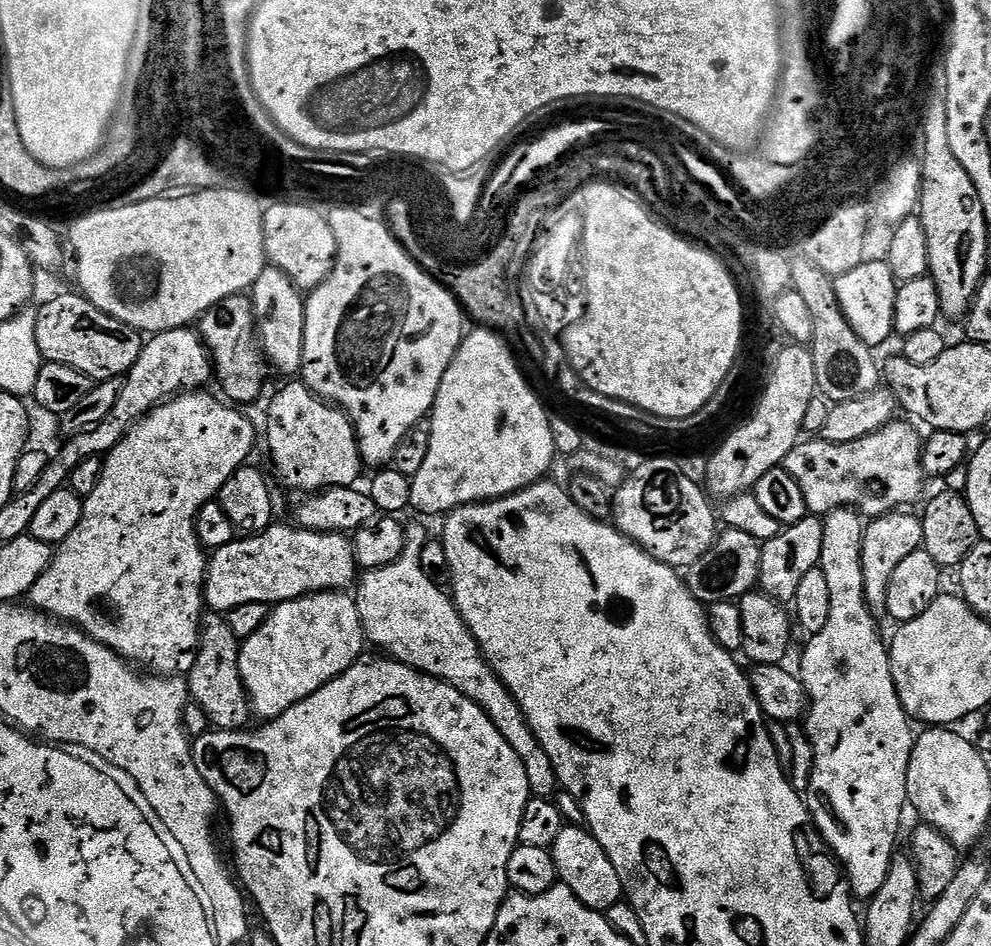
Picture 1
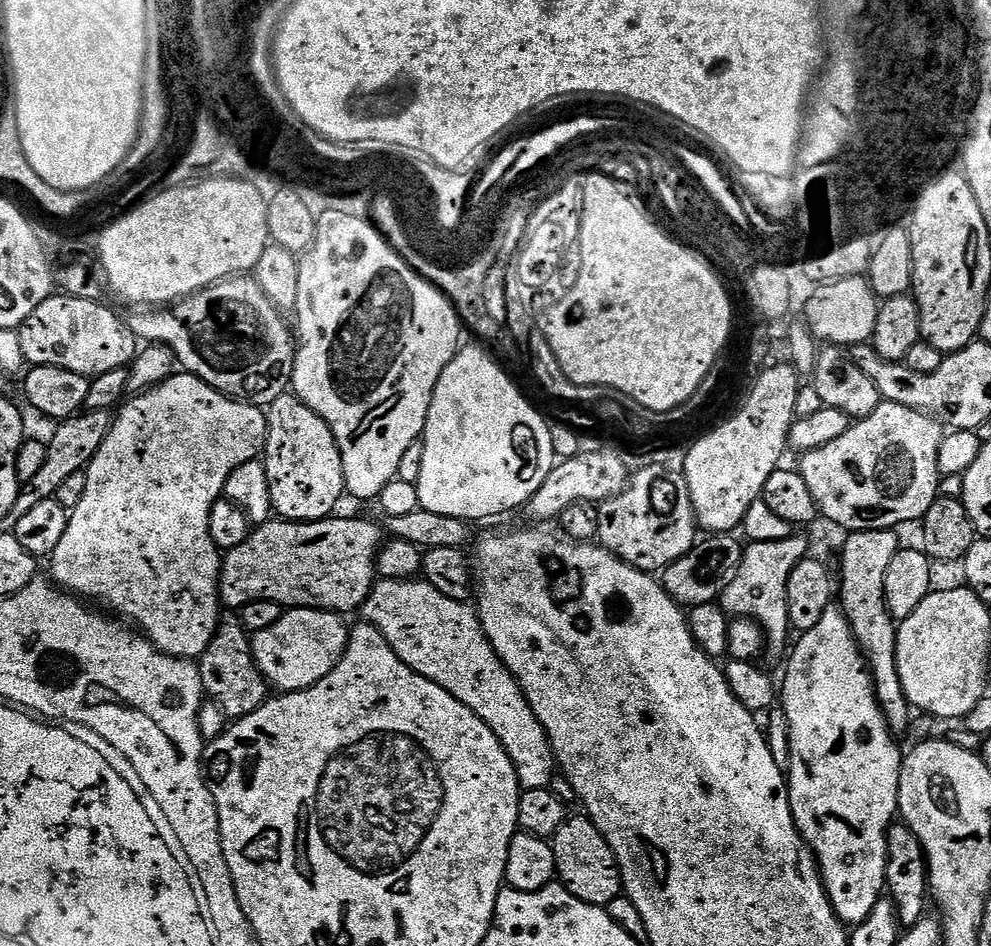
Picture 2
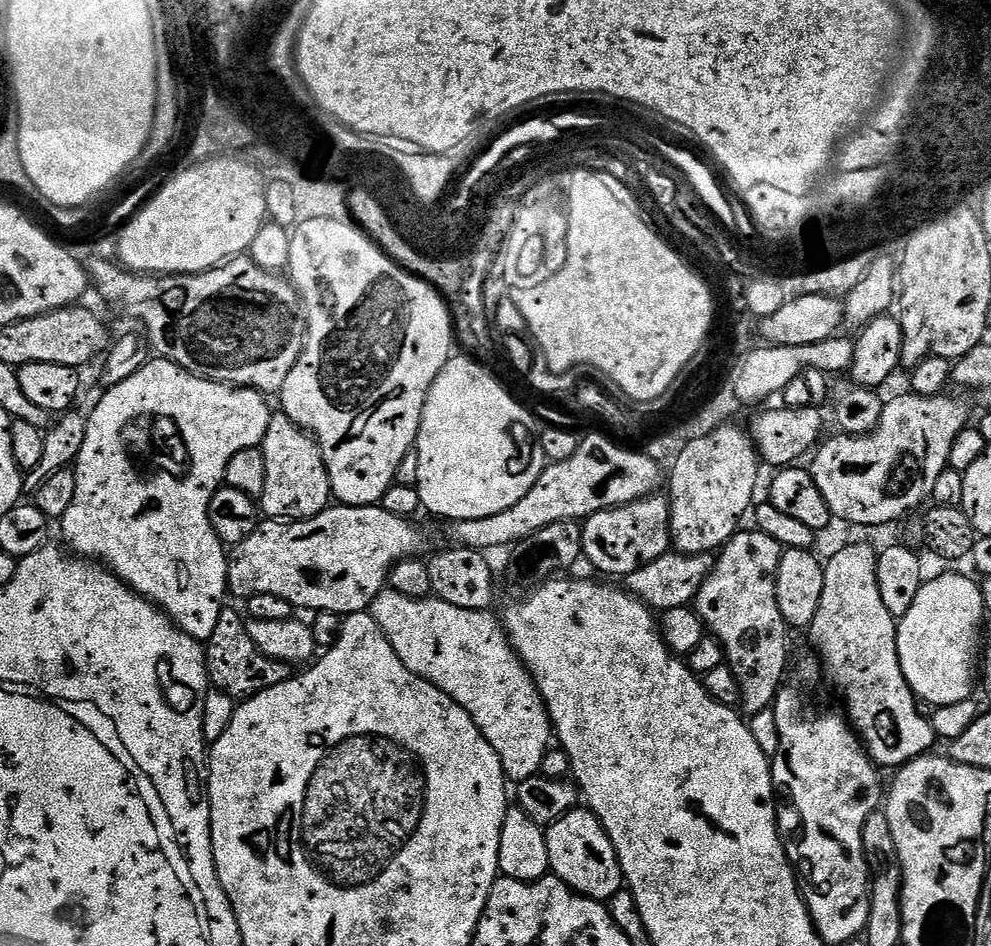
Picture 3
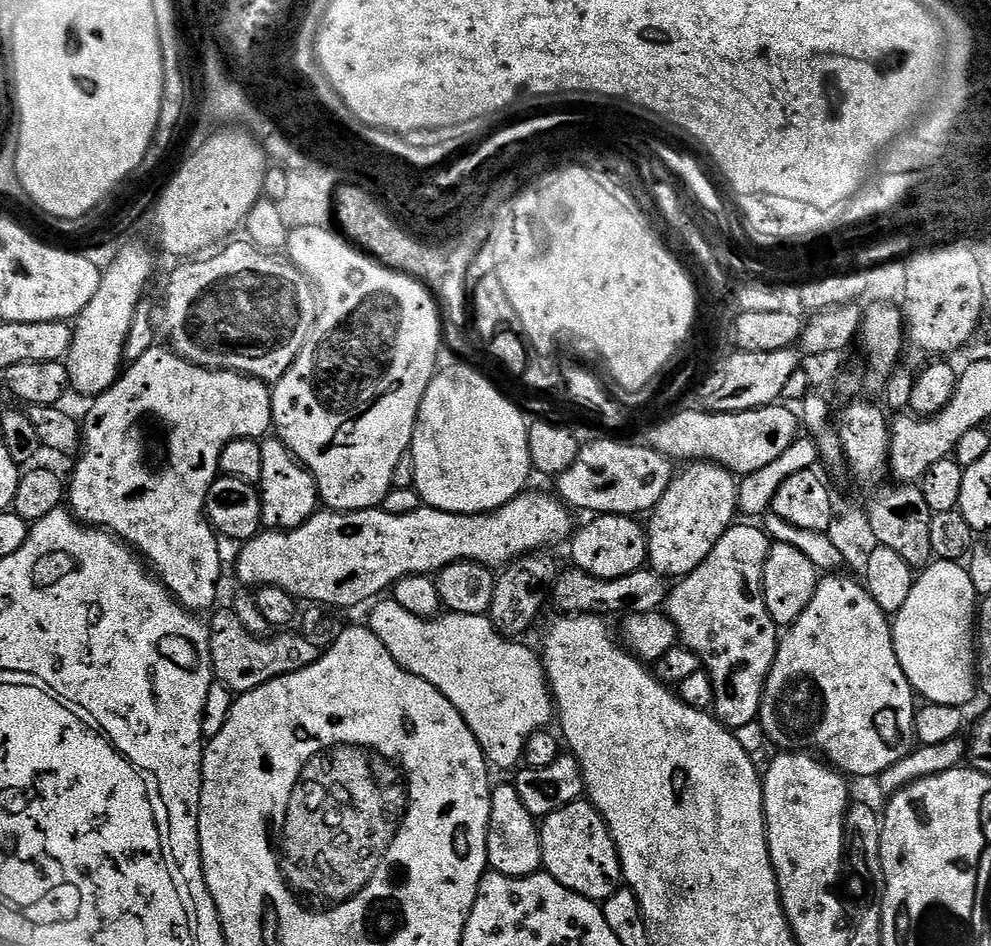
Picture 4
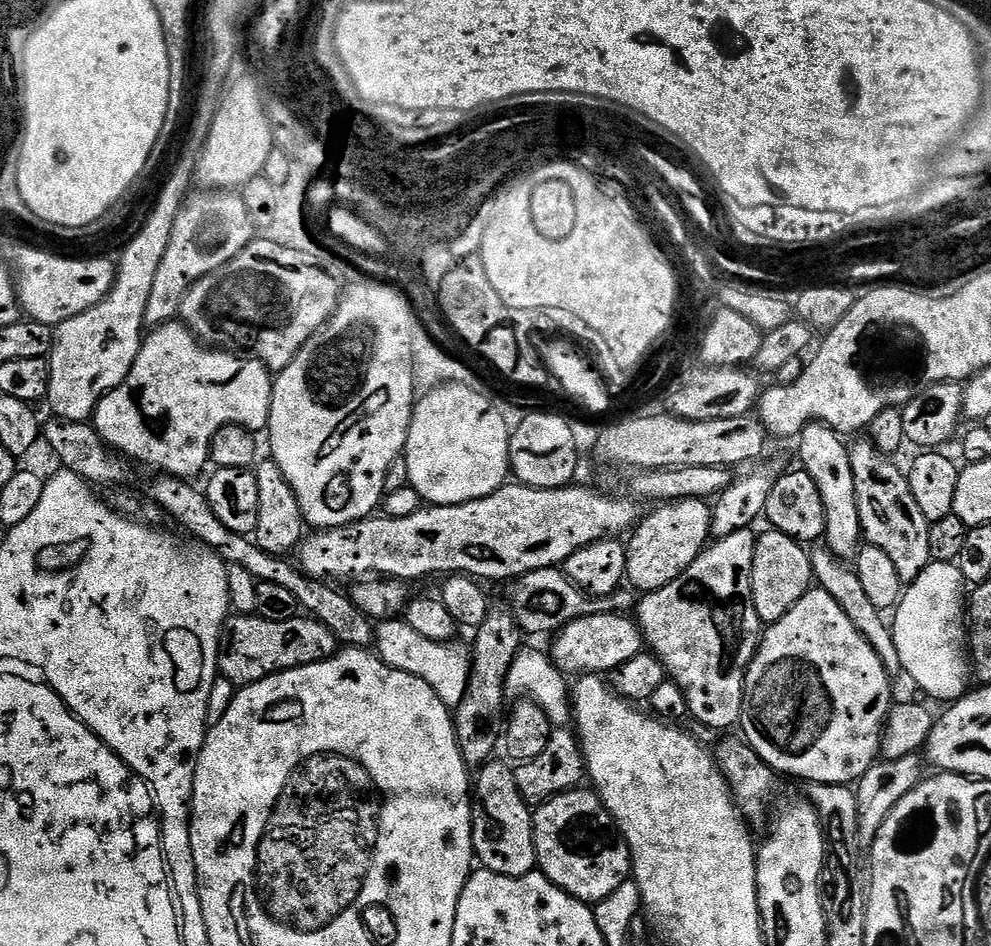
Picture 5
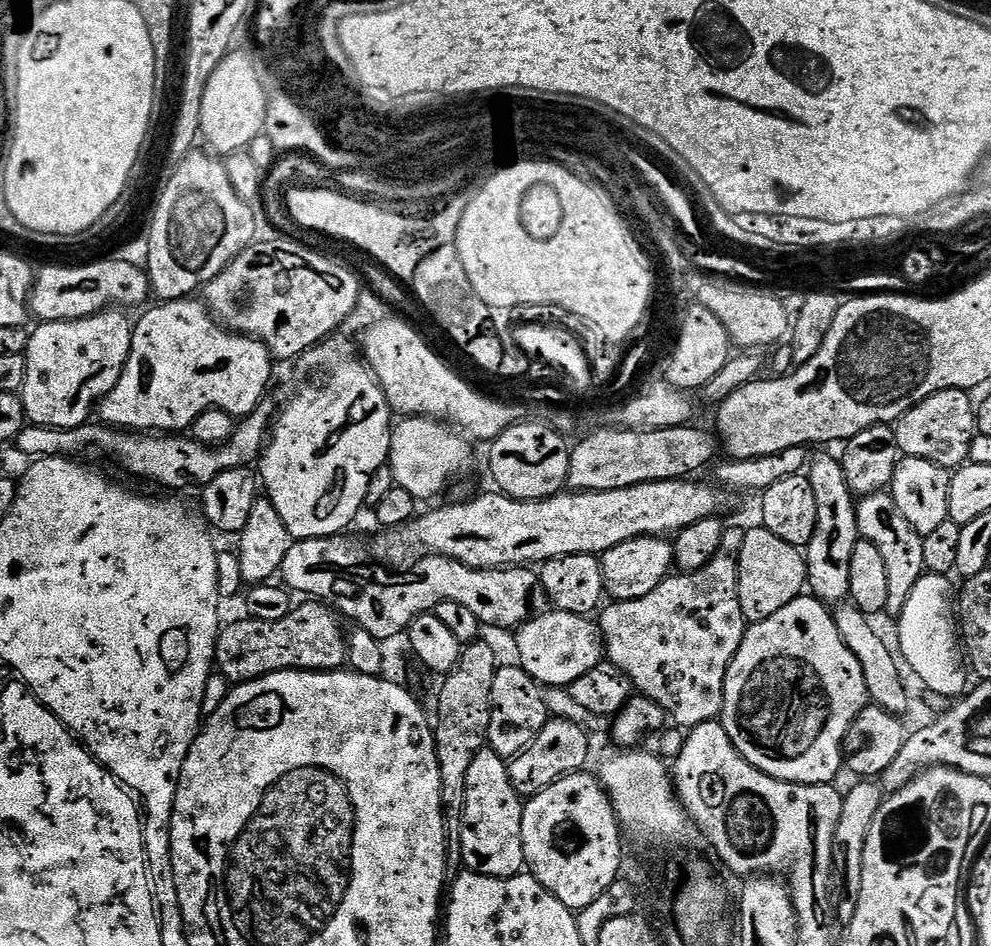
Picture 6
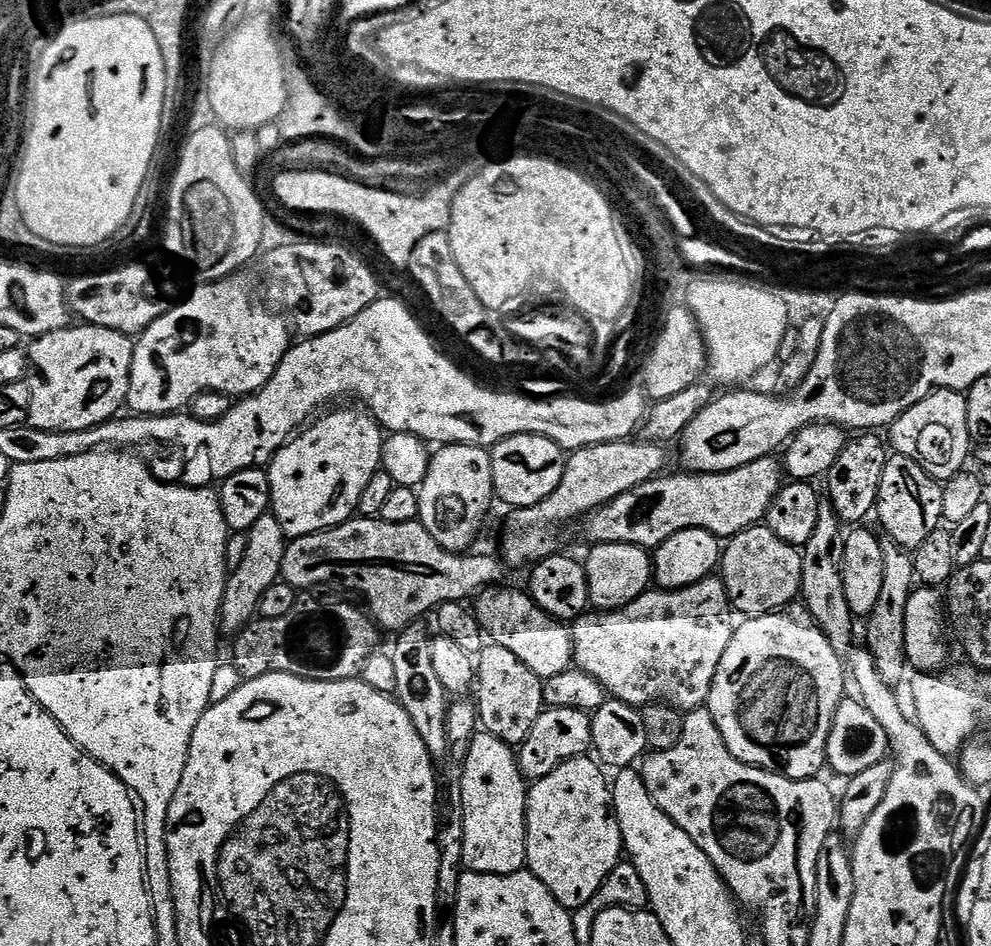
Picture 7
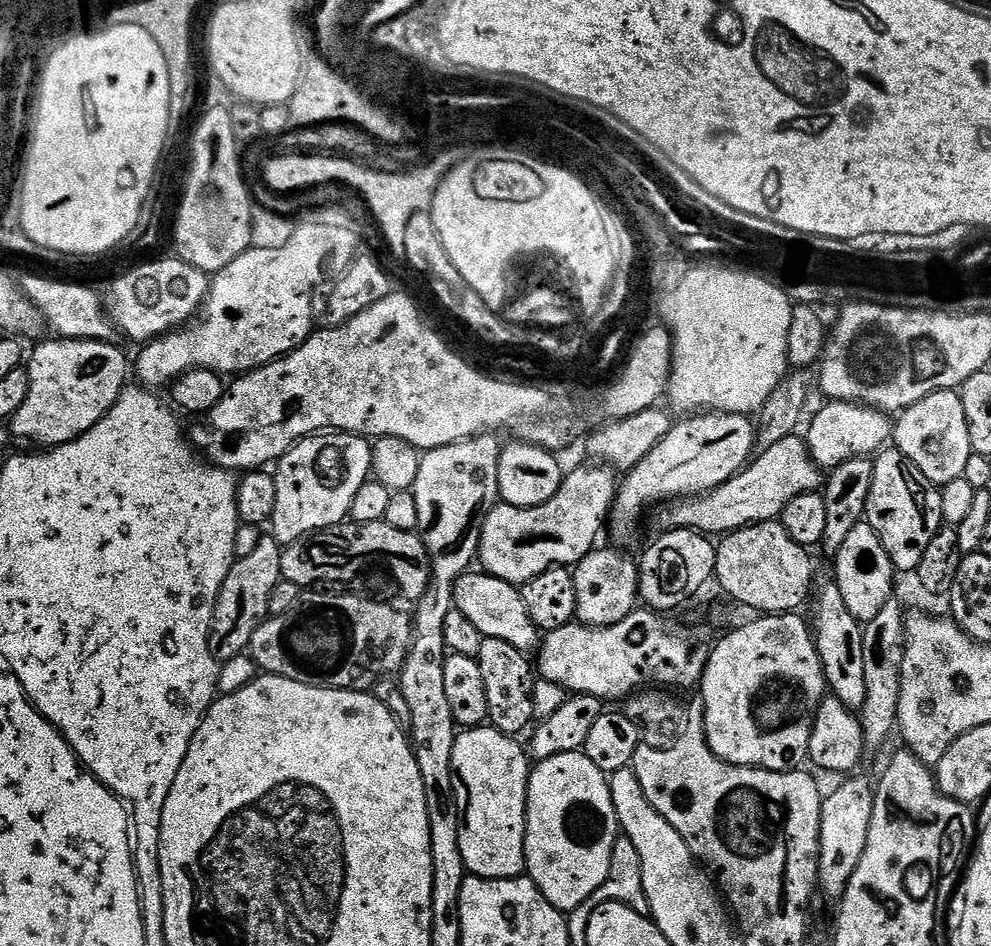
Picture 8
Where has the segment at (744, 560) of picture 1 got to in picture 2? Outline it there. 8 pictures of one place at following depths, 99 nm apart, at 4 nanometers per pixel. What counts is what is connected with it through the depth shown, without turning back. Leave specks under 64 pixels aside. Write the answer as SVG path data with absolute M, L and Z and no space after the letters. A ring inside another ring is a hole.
M732 534L705 535L685 556L678 558L678 562L664 569L663 586L681 608L691 610L703 604L715 604L726 590L726 586L734 582L745 549L745 545L739 544L736 538Z

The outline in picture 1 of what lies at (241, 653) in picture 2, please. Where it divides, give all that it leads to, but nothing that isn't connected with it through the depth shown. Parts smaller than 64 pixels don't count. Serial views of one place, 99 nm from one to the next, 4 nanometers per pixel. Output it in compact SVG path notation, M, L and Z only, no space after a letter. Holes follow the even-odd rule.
M205 611L200 617L200 645L196 647L194 666L186 674L188 694L191 703L202 706L208 716L209 725L222 732L238 732L249 727L248 719L253 719L254 713L248 702L248 691L242 682L240 673L240 646L241 641L234 638L227 619L219 612Z

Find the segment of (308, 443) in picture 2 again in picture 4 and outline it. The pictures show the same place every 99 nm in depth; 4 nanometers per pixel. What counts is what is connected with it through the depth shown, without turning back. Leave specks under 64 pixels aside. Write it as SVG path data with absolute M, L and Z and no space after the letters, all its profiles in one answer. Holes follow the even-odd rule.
M268 438L260 445L262 450L262 478L258 485L262 502L262 525L265 529L277 532L289 532L302 526L311 516L316 515L320 504L320 491L316 489L314 478L308 469L297 460L295 454L279 438Z

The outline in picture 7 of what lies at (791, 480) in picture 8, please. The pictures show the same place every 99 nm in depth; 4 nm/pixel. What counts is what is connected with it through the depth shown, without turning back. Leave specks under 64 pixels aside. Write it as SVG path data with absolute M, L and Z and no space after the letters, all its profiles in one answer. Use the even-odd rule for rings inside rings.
M775 455L763 456L729 472L681 473L681 476L661 474L597 508L586 520L591 543L633 544L655 550L674 538L674 534L691 528L731 538L742 530L757 527L767 517L768 508L786 480L781 461Z

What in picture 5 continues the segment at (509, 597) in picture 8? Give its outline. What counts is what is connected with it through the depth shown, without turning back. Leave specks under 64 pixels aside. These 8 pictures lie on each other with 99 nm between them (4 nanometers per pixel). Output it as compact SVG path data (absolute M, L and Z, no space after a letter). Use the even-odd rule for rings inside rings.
M619 612L578 618L555 633L553 640L556 641L550 647L550 655L557 668L565 674L612 674L646 648L640 625L631 615Z

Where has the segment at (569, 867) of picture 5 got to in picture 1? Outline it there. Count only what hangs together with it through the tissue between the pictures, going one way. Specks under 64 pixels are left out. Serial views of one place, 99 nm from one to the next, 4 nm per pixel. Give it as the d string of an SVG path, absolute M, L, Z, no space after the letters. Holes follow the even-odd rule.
M566 826L562 834L558 834L558 842L551 846L551 854L556 863L556 874L559 883L566 885L590 910L607 913L610 906L621 903L624 887L618 878L618 870L614 870L614 862L606 854L606 850L592 836L587 827Z

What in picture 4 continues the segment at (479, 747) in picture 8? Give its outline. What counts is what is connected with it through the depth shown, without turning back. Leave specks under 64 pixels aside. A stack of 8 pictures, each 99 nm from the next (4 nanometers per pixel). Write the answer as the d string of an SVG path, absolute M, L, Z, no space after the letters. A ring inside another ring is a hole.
M497 783L492 790L490 802L490 826L486 838L488 847L488 867L491 871L507 876L532 876L541 871L544 859L540 849L540 830L537 817L522 806L515 783Z

